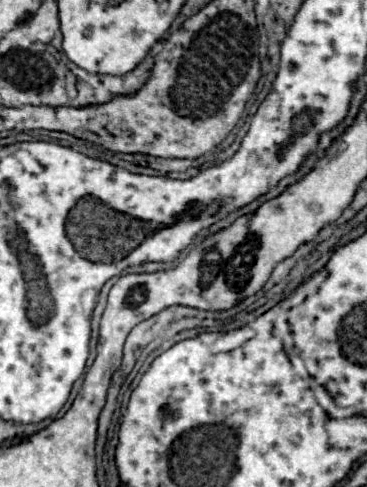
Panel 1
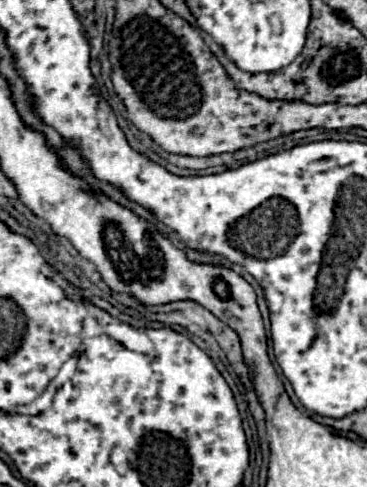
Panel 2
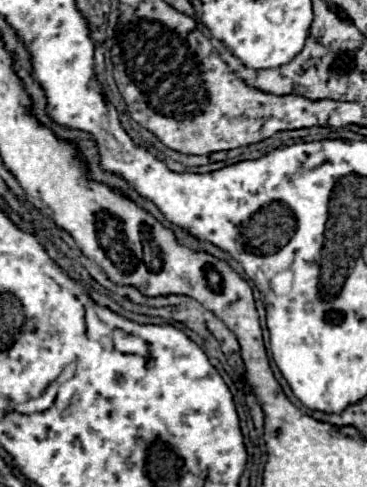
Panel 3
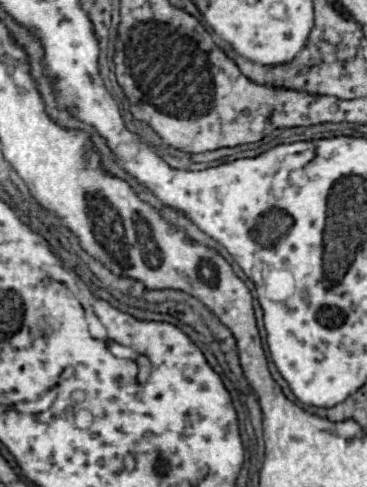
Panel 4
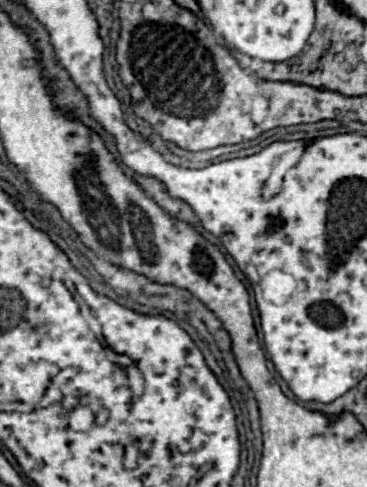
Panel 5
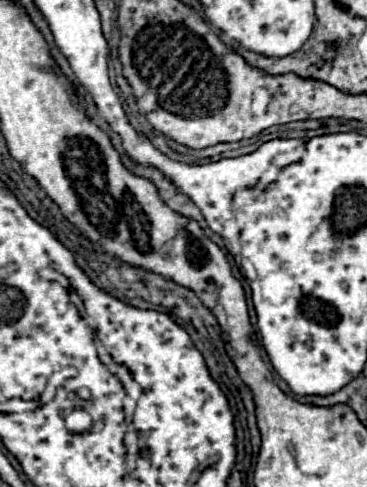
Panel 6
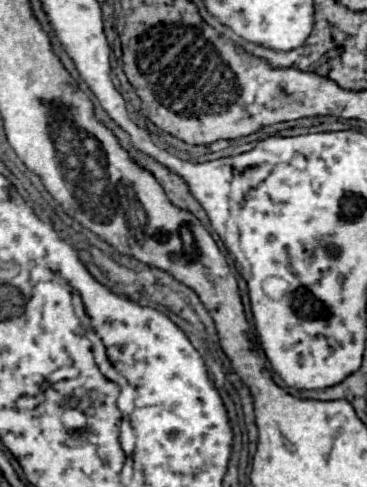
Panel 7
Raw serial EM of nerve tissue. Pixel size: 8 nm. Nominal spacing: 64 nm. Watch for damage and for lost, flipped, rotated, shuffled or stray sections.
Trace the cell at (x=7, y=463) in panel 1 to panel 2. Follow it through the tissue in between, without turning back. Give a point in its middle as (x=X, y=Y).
(x=318, y=482)

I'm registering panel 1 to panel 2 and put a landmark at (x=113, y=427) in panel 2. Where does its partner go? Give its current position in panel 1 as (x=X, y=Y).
(x=253, y=427)

